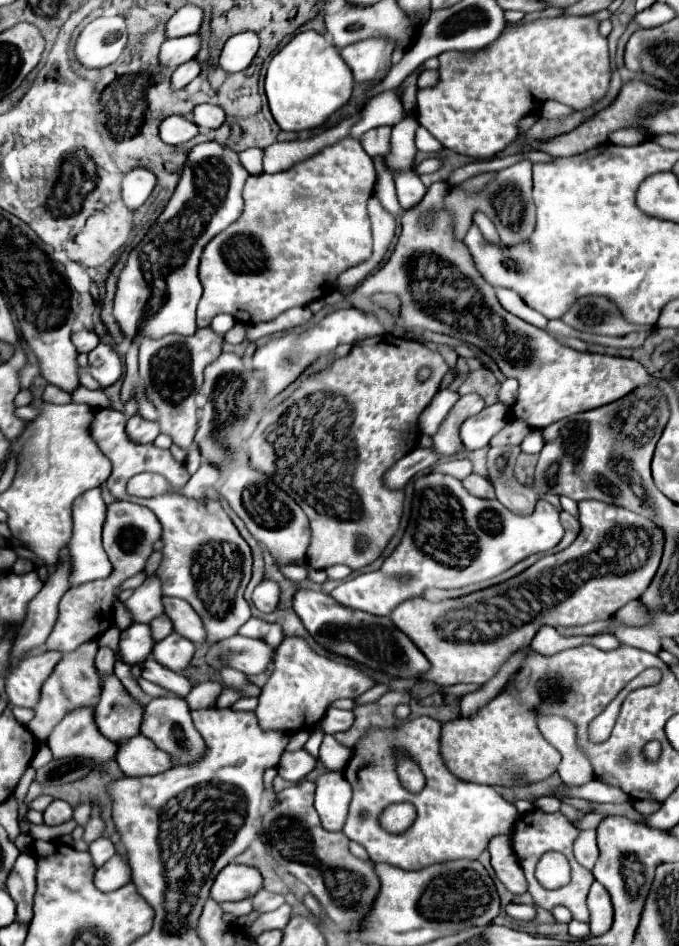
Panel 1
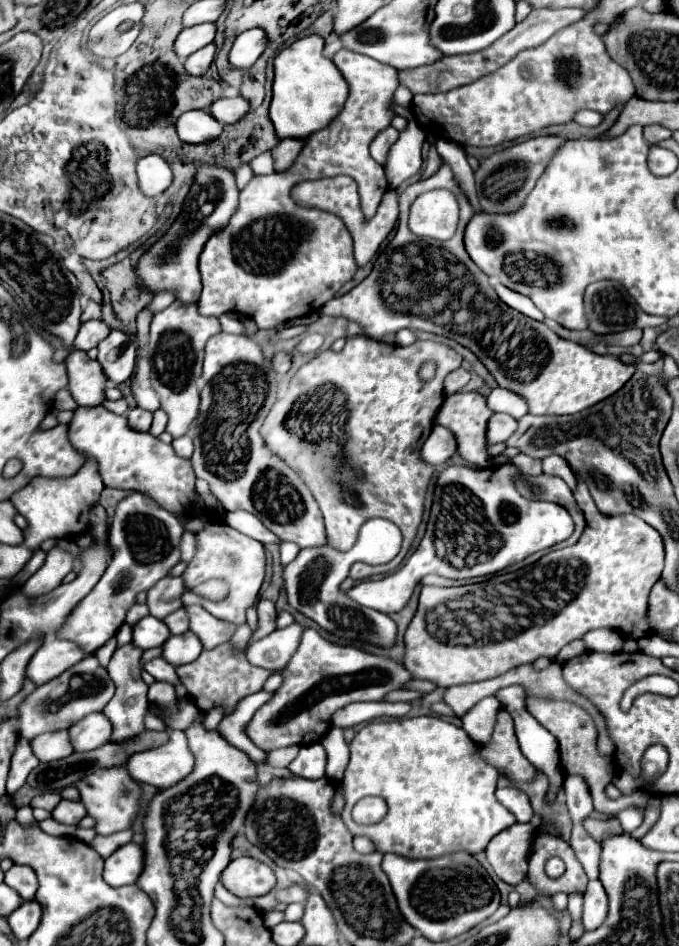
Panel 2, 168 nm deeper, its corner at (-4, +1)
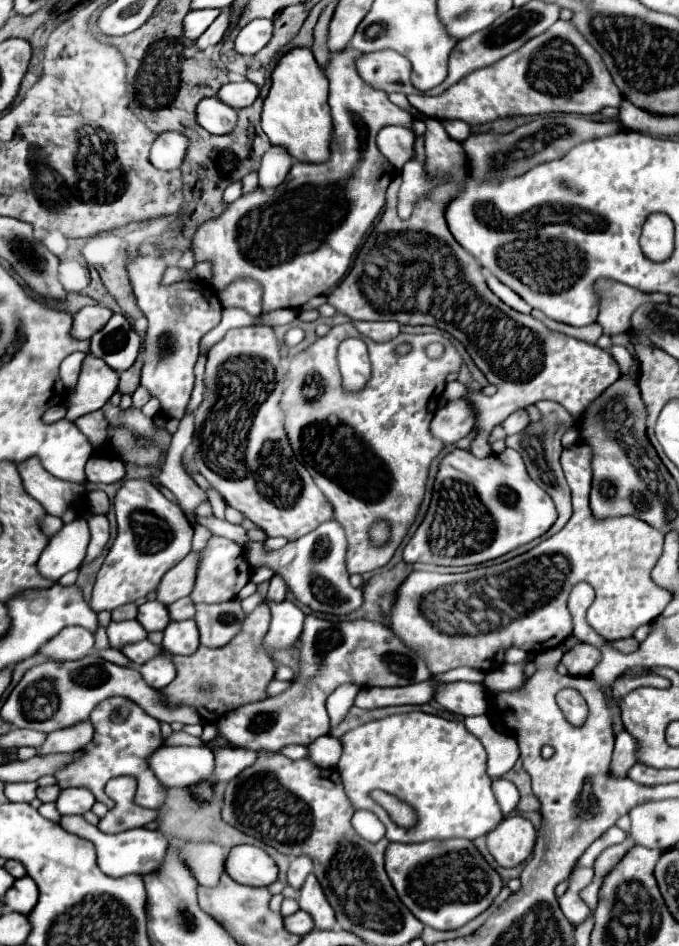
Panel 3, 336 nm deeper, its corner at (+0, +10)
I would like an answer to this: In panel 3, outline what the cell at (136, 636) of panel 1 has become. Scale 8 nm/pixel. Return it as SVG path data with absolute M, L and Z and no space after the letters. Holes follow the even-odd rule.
M146 602L138 608L138 616L136 620L142 624L142 628L146 632L158 632L158 630L164 630L170 622L168 618L168 610L164 604L160 602Z

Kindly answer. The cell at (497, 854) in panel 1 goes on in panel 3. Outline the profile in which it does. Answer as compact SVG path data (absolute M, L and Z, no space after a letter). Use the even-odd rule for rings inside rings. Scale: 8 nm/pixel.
M524 816L504 818L486 836L486 844L494 860L504 868L514 868L528 858L536 842L536 830Z

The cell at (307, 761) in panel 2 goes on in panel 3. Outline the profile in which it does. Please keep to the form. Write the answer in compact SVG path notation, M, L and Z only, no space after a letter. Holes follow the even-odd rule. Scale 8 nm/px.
M324 734L316 738L312 744L308 744L308 758L318 766L318 768L332 768L340 760L340 740Z

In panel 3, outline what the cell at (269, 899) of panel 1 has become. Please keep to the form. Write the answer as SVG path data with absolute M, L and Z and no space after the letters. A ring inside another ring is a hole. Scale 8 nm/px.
M298 856L290 862L290 870L288 870L288 884L294 890L300 890L306 876L312 872L312 860L308 856Z

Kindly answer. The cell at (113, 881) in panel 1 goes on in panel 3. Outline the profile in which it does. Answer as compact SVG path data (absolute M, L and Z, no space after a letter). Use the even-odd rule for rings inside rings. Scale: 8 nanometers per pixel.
M62 816L60 826L76 836L90 840L96 846L100 870L112 878L120 878L126 874L148 874L154 868L160 868L166 854L166 846L168 846L168 840L164 834L160 834L158 830L148 830L148 828L136 828L136 830L120 832L120 834L102 834L96 826L88 824L82 816Z

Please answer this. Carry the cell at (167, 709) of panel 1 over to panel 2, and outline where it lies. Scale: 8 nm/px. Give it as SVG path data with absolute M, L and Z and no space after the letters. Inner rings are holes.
M154 681L150 687L148 687L148 701L150 703L156 703L156 705L166 705L168 711L172 711L172 707L176 707L176 689L174 685L168 685L168 683L160 683L160 681Z

